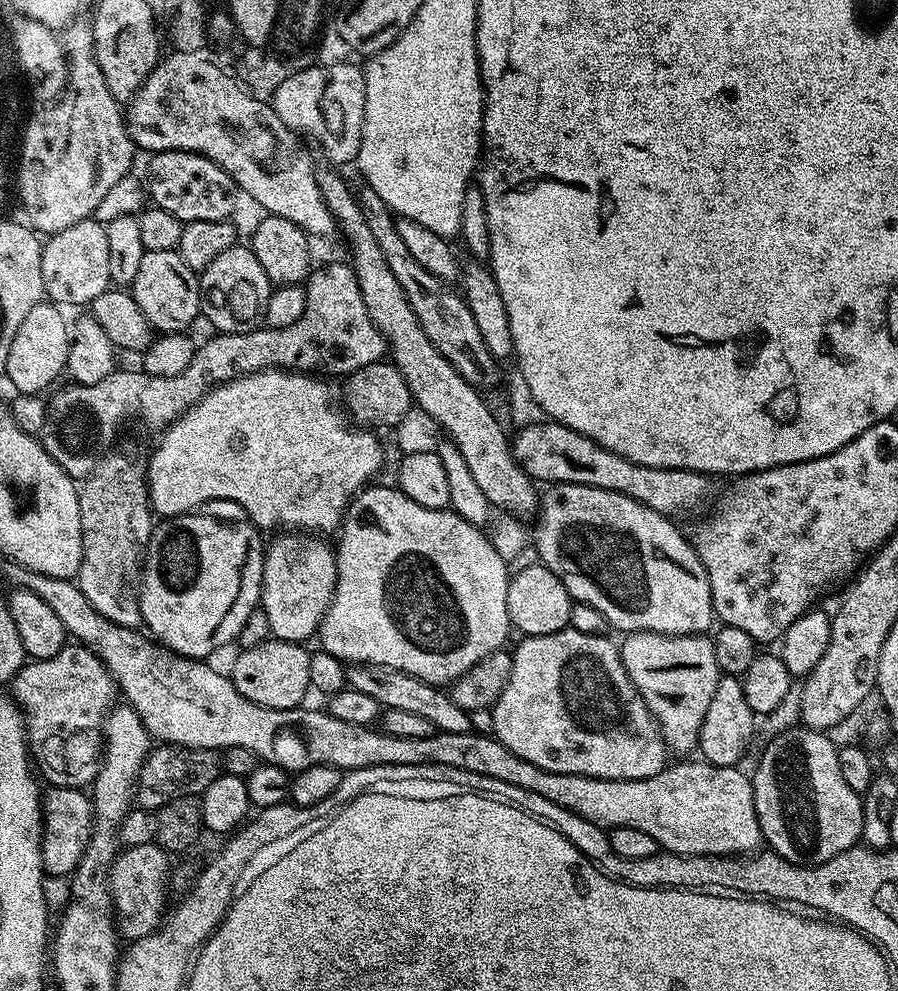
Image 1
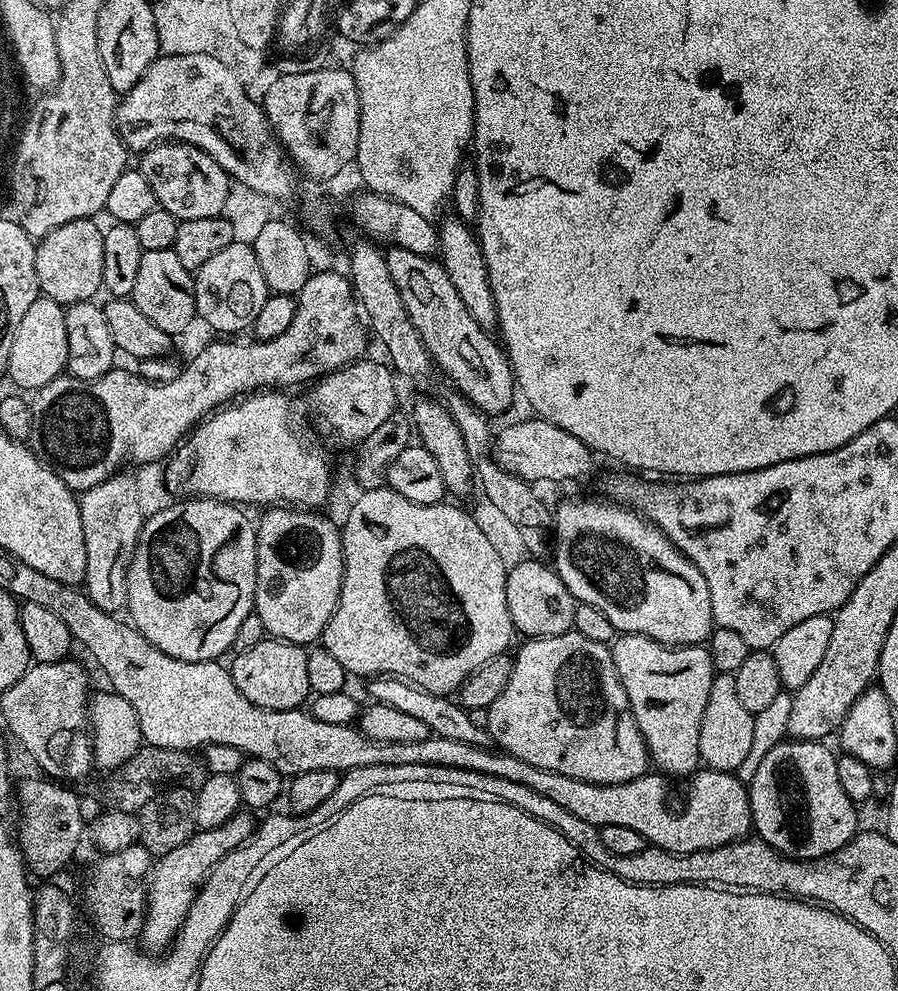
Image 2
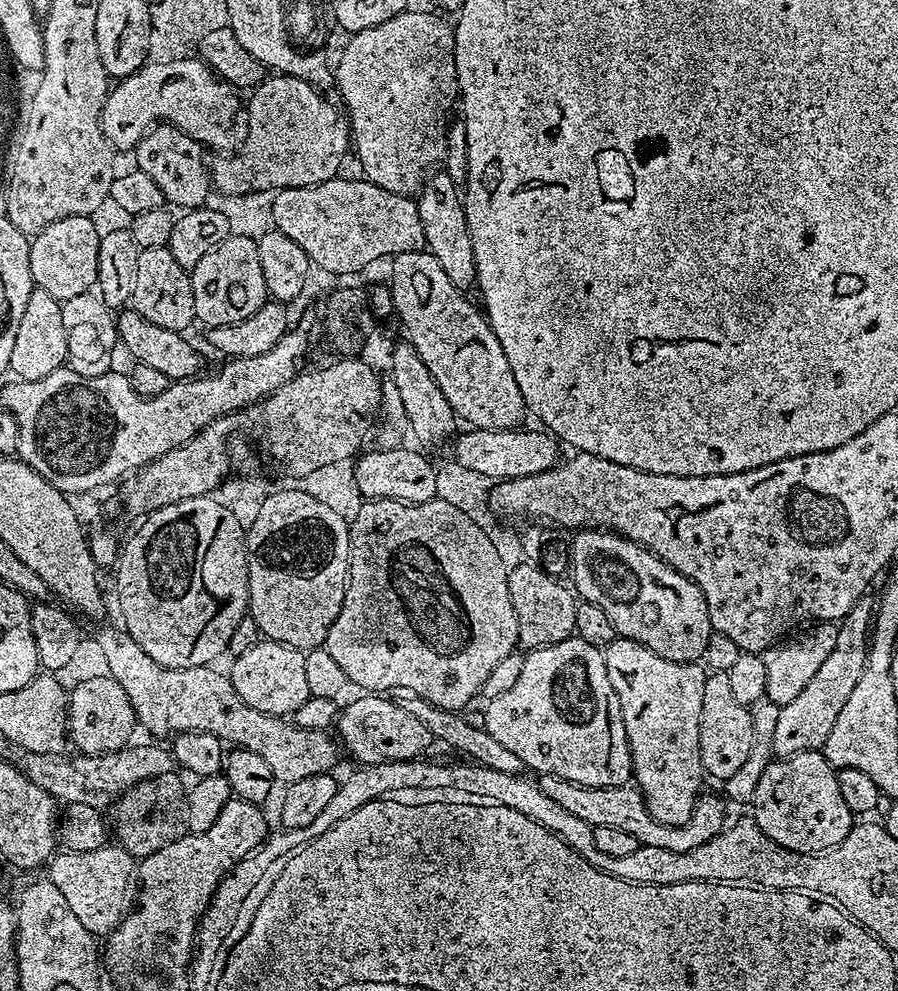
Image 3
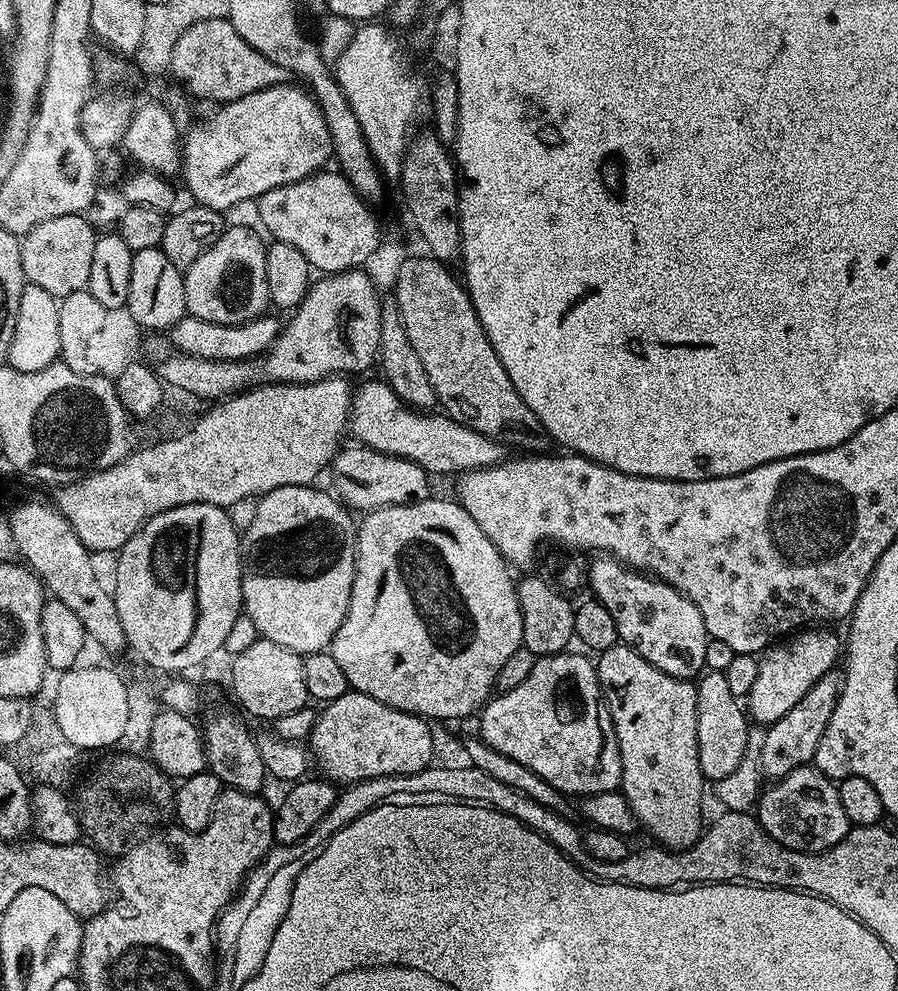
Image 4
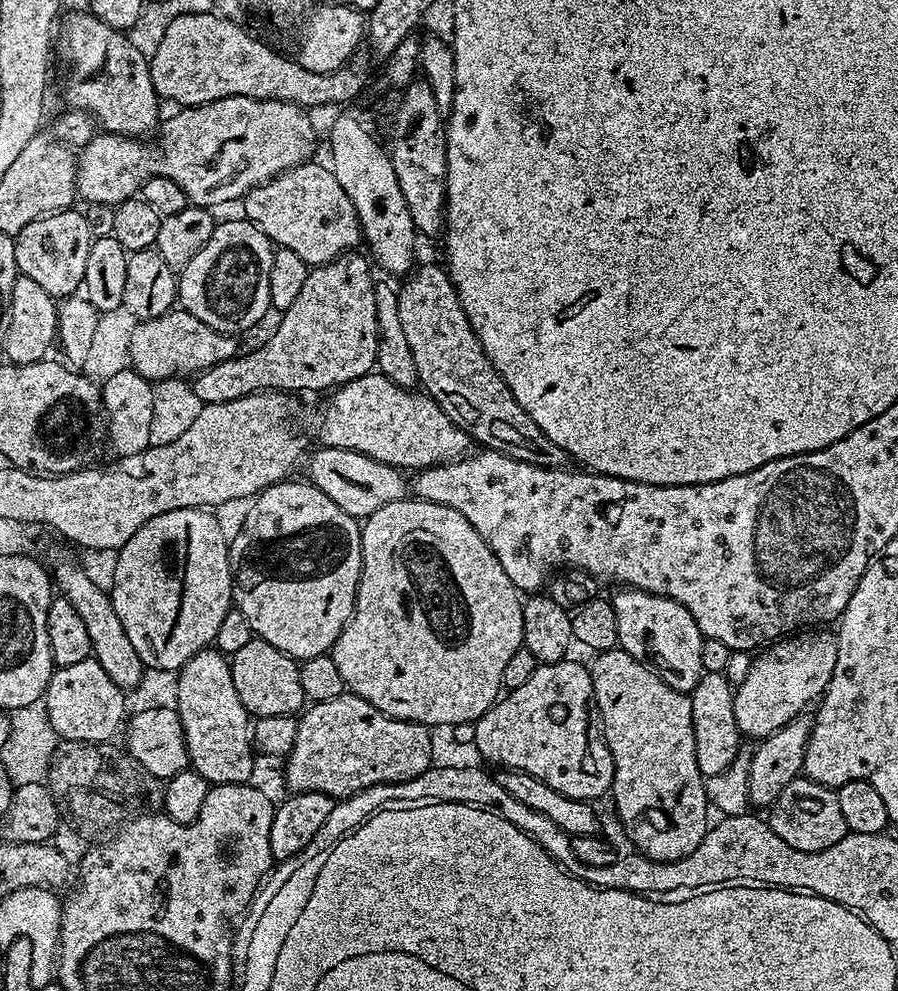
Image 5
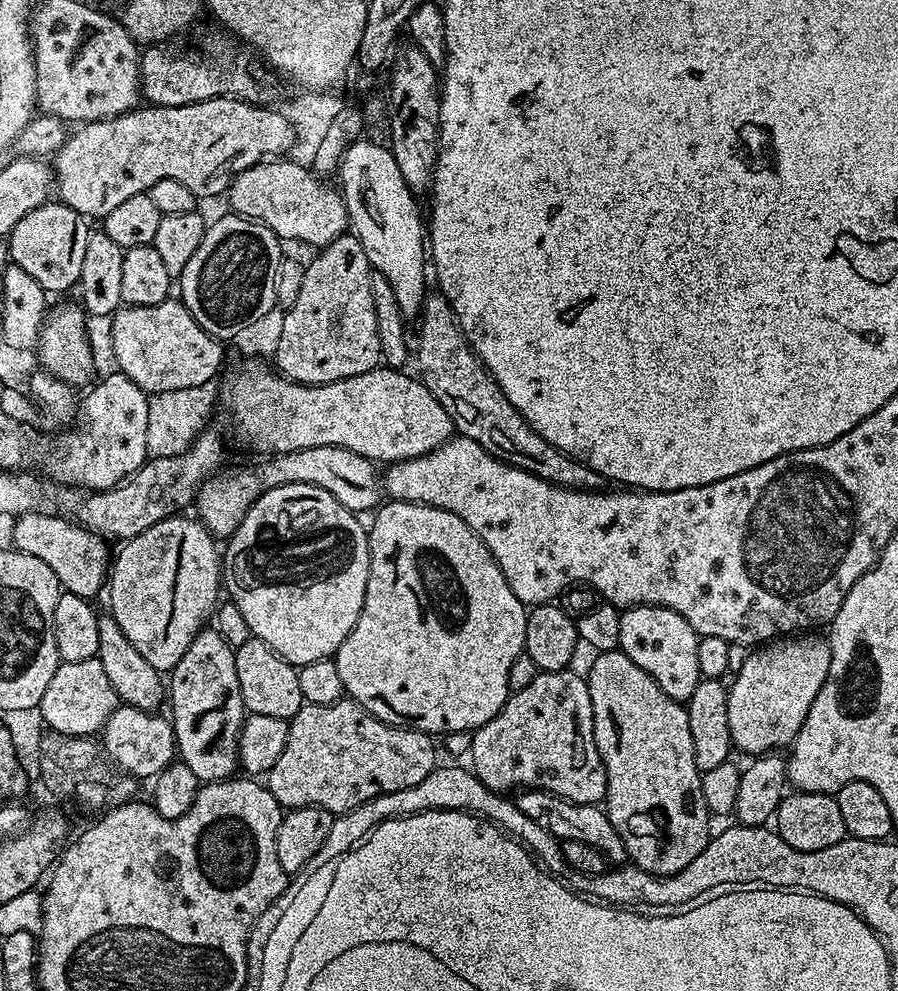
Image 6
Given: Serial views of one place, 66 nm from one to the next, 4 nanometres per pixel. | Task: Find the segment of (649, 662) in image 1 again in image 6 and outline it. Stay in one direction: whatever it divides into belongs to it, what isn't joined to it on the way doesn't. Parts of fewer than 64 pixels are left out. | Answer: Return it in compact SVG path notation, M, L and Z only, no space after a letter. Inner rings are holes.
M619 650L601 652L591 658L593 659L592 665L589 666L588 672L586 671L586 679L590 690L590 706L594 710L594 746L598 746L598 754L602 758L602 766L606 770L606 794L602 807L608 813L614 830L618 830L618 838L622 838L627 859L631 863L646 870L652 876L673 876L678 874L678 870L686 870L686 866L690 866L690 862L694 862L694 858L698 858L698 854L702 854L702 850L706 850L710 839L710 831L708 832L710 813L706 806L706 798L702 798L702 782L700 781L702 774L694 762L694 742L690 738L688 709L681 701L666 695L662 686L658 686L658 682L654 682L654 678L650 678L650 674L646 674L646 670L642 670L642 666L634 666L634 662L630 662L626 653Z

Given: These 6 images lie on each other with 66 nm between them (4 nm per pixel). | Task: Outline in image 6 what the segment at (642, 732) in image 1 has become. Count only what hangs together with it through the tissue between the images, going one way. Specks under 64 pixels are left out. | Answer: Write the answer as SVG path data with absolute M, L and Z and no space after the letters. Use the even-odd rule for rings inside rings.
M537 671L530 686L511 693L497 716L472 733L470 768L489 790L508 794L513 790L538 788L579 804L600 804L603 801L606 770L602 766L598 746L594 746L594 710L590 706L590 690L587 679L572 671Z

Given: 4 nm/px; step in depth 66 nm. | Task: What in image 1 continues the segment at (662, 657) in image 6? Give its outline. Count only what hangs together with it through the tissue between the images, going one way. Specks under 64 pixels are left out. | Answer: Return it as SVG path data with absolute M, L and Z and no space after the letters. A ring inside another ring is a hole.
M553 484L547 489L549 492L539 497L539 509L535 513L536 520L536 552L539 563L549 568L557 576L566 588L572 600L577 604L594 606L608 619L613 629L621 628L621 633L630 632L661 632L667 636L698 636L707 633L714 624L712 610L712 591L710 590L710 578L702 566L696 551L692 549L692 541L675 528L673 521L661 512L650 510L642 502L638 502L629 496L623 496L610 490L602 490L585 484Z

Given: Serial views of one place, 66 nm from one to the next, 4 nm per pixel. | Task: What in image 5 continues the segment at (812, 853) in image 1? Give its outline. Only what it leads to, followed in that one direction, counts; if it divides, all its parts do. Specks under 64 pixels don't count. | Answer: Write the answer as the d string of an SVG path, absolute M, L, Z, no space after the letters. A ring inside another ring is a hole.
M807 778L792 780L790 786L786 786L782 794L778 794L766 819L774 834L778 834L778 838L782 838L786 846L794 846L794 850L824 852L826 846L834 846L834 842L849 833L846 818L842 818L842 809L838 807L835 791Z

